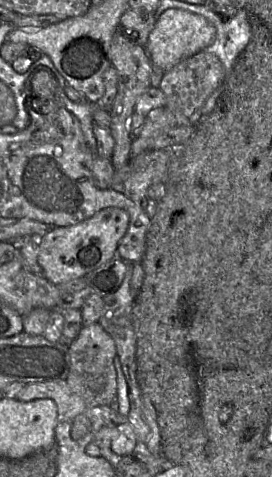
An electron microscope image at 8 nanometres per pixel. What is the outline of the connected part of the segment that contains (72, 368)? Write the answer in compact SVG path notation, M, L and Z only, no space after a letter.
M98 322L83 325L78 336L68 344L69 372L66 382L90 406L115 405L117 375L114 358L117 354L111 336Z

